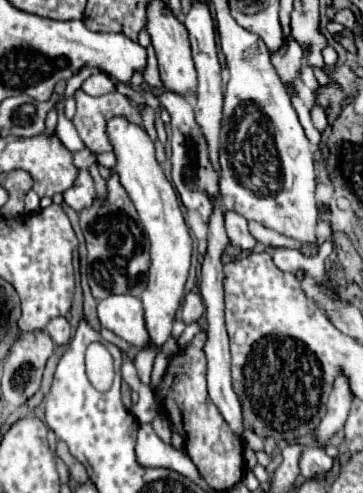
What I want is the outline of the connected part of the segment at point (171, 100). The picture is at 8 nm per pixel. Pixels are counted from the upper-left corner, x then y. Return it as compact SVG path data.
M161 93L159 95L159 101L163 105L163 109L169 111L171 115L171 127L173 127L173 139L171 139L171 147L173 147L173 157L171 157L171 163L173 163L173 185L183 201L183 205L187 209L195 209L201 213L201 217L207 221L209 215L211 215L211 209L213 209L213 195L217 193L217 171L213 169L211 161L209 161L209 155L207 155L207 143L205 143L205 137L199 129L199 125L195 123L195 115L193 115L193 107L183 99L183 97L177 97L177 93Z

